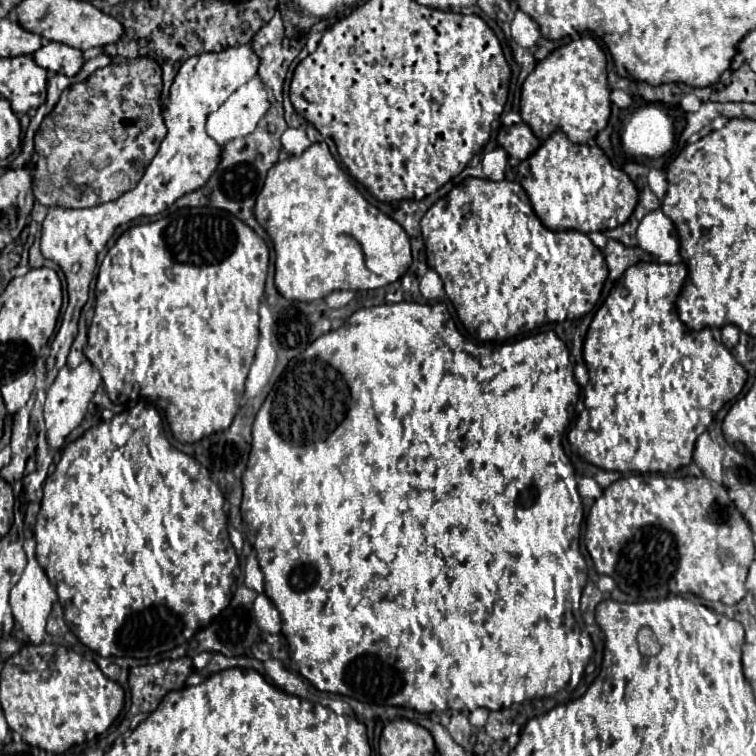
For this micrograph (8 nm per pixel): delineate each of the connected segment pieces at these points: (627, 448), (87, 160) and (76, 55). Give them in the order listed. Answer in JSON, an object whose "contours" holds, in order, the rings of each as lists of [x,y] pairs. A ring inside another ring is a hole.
{"contours":[[[[638,262],[626,270],[620,284],[624,291],[618,291],[616,287],[604,300],[604,304],[598,308],[588,334],[584,338],[584,362],[588,368],[588,384],[584,386],[584,406],[582,411],[568,432],[568,441],[573,453],[586,462],[602,468],[602,470],[614,470],[614,472],[660,472],[660,474],[674,473],[682,466],[688,466],[692,460],[692,450],[696,438],[705,432],[714,419],[714,415],[726,402],[734,400],[746,382],[746,370],[734,360],[734,356],[726,350],[726,346],[720,342],[720,338],[714,336],[714,332],[690,332],[678,318],[676,312],[676,298],[682,290],[682,282],[686,280],[686,266],[680,264],[656,264],[656,262]]],[[[150,56],[134,58],[128,62],[112,62],[106,68],[92,72],[84,82],[66,88],[54,106],[54,110],[42,120],[40,130],[34,136],[34,174],[32,192],[44,206],[60,208],[92,208],[102,202],[120,198],[126,190],[132,190],[142,178],[146,166],[158,152],[166,126],[162,122],[160,108],[162,70]]],[[[60,42],[42,44],[34,52],[34,60],[38,66],[52,70],[52,72],[58,72],[58,74],[64,74],[64,76],[78,74],[78,70],[82,68],[82,62],[84,62],[80,50],[66,46],[66,44],[60,44]]]]}

